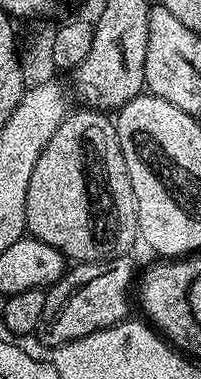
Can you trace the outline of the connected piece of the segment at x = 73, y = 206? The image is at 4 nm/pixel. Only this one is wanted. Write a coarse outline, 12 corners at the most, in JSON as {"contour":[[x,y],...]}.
{"contour":[[106,113],[65,117],[31,170],[25,227],[70,261],[139,240]]}

